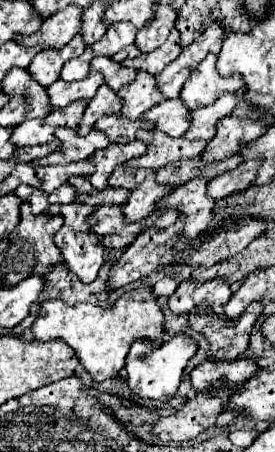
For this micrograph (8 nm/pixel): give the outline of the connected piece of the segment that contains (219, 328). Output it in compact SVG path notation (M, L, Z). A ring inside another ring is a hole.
M199 306L189 314L189 326L207 338L207 342L209 342L209 360L213 360L213 362L217 362L217 360L235 360L249 346L249 334L251 334L251 328L255 324L253 318L255 316L247 312L247 316L237 318L235 322L231 322L223 316L215 316L209 306Z

